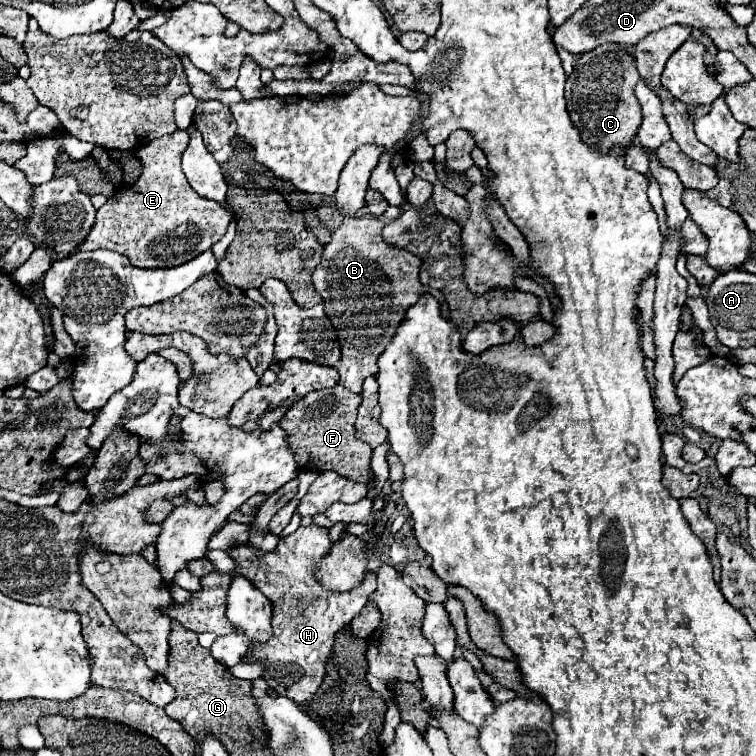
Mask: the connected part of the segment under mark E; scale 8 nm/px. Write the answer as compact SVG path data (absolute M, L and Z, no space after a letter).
M176 131L140 147L136 151L142 163L140 179L134 185L118 187L114 197L98 209L92 233L80 249L110 249L128 257L128 261L140 269L176 267L212 249L212 245L224 237L230 217L216 201L200 197L188 185L180 167L186 145L188 133Z

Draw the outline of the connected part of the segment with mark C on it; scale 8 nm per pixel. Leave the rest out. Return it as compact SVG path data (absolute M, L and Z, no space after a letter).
M604 45L602 51L598 51L598 47L596 47L594 51L588 51L574 61L574 71L566 79L564 97L568 103L570 119L572 119L574 127L580 131L580 139L586 145L590 145L594 151L608 153L616 145L622 145L622 149L626 151L632 145L634 137L638 135L640 123L642 123L640 103L634 95L634 87L638 81L640 81L640 75L634 65L634 59L628 55L628 51L622 45Z

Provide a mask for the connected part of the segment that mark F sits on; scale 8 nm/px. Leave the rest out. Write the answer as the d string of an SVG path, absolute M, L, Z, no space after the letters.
M334 385L330 389L308 393L280 419L280 427L288 433L290 449L302 471L336 471L358 483L368 483L372 449L354 435L360 401L362 397L350 393L344 385Z

